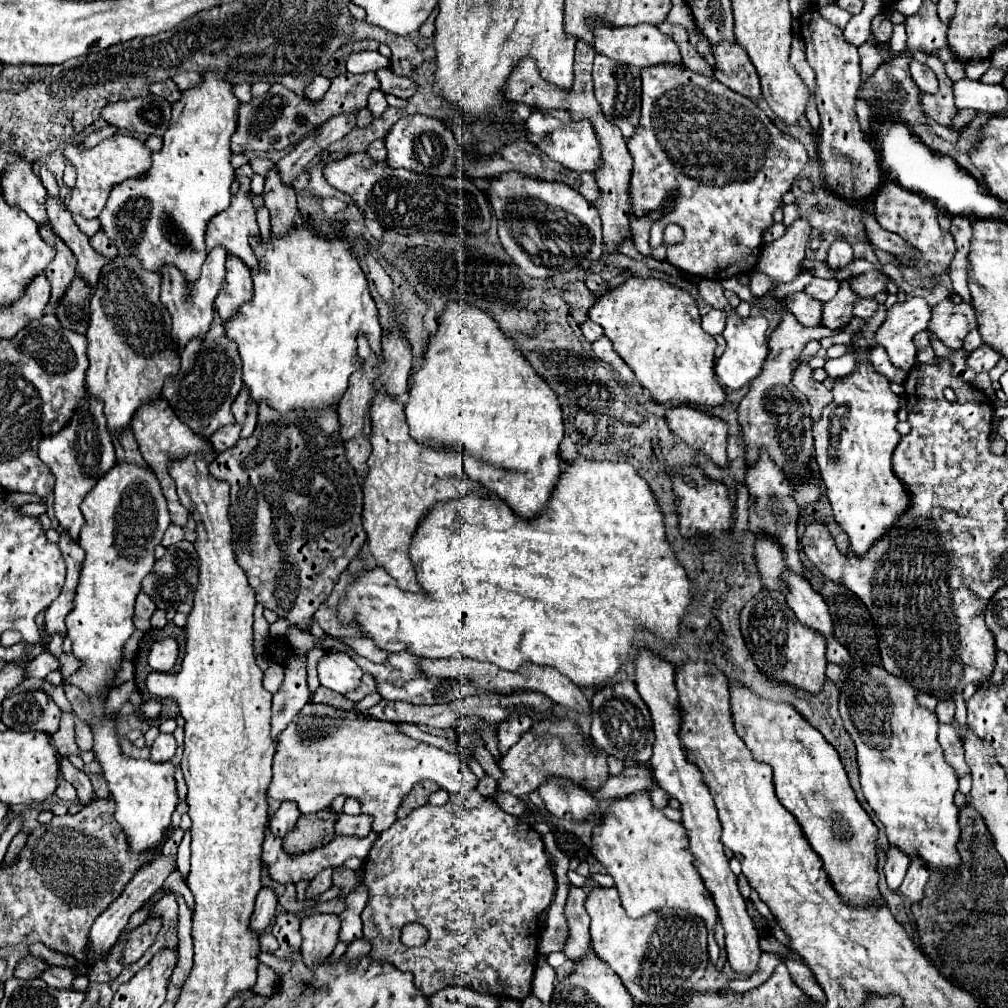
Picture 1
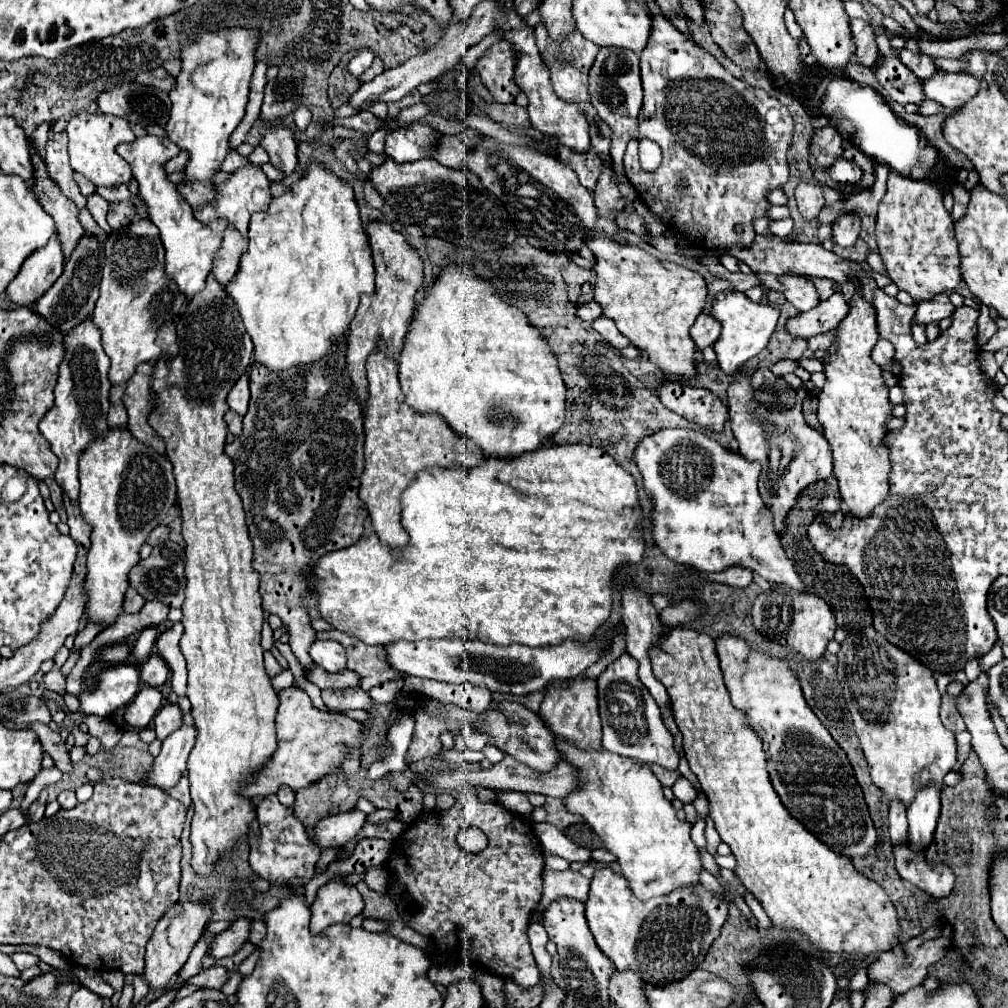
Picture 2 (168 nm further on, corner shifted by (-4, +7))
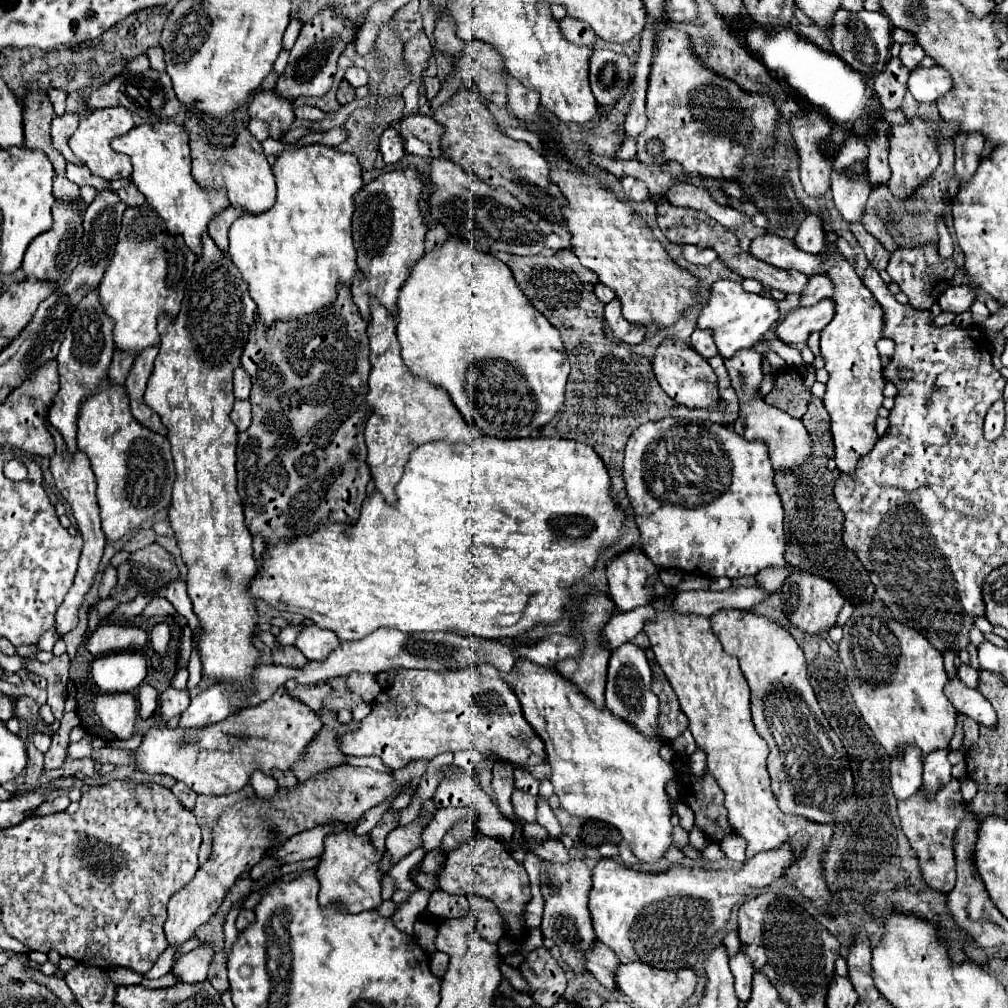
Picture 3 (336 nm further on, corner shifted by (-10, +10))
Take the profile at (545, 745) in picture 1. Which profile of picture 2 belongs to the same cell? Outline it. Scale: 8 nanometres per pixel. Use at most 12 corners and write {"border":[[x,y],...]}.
{"border":[[596,679],[552,681],[544,725],[580,749],[600,749]]}

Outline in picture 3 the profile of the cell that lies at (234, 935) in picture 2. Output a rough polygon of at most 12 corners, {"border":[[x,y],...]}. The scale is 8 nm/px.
{"border":[[212,946],[180,954],[172,972],[182,982],[204,982]]}

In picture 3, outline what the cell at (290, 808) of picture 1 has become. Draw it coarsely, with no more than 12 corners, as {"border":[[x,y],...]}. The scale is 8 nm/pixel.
{"border":[[274,772],[280,788],[294,788],[296,776],[292,772]]}

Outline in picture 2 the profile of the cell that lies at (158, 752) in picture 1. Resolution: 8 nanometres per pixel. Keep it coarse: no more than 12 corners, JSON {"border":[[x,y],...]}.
{"border":[[164,703],[154,715],[156,737],[168,733],[182,725],[178,703]]}

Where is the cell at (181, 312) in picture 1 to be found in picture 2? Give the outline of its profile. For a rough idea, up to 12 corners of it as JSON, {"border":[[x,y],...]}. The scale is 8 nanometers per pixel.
{"border":[[136,137],[116,153],[160,229],[166,273],[186,297],[204,289],[224,219],[208,225],[168,181],[168,137]]}

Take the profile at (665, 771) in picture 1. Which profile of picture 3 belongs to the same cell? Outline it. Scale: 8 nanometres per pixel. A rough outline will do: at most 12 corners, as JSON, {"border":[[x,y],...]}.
{"border":[[640,548],[606,564],[610,596],[628,612],[664,596]]}

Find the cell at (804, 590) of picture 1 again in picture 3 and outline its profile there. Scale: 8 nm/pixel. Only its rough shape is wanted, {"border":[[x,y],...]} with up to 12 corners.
{"border":[[636,428],[642,550],[666,570],[786,568],[762,440]]}

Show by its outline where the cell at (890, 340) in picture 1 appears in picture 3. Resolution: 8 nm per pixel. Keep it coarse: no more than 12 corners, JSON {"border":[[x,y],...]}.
{"border":[[950,286],[940,294],[944,312],[970,310],[976,294],[970,286]]}

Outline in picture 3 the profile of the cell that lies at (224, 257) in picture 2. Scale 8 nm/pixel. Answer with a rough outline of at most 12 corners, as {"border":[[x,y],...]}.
{"border":[[238,206],[226,208],[210,222],[210,238],[228,252],[228,230],[242,214]]}

